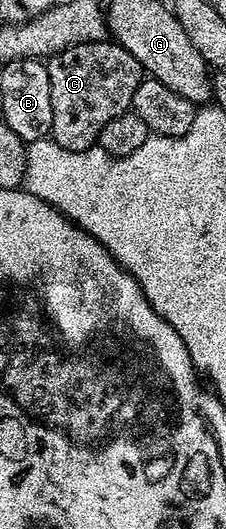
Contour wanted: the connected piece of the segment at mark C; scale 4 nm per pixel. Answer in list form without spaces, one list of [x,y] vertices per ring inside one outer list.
[[[112,39],[88,41],[67,47],[47,61],[51,83],[51,140],[67,151],[83,151],[97,145],[97,137],[119,115],[130,112],[135,91],[143,80],[135,55]]]

